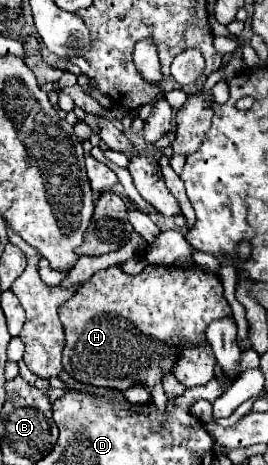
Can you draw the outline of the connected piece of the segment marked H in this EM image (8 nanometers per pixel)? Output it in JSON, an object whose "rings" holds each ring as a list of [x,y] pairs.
{"rings":[[[113,265],[95,273],[89,281],[79,285],[77,293],[59,309],[61,325],[65,329],[63,349],[63,371],[95,387],[127,389],[135,383],[153,387],[173,369],[179,341],[207,343],[205,329],[211,321],[231,315],[231,307],[223,297],[221,279],[213,273],[201,271],[199,267],[177,267],[177,265],[147,265],[139,275],[125,275],[121,267]]]}

